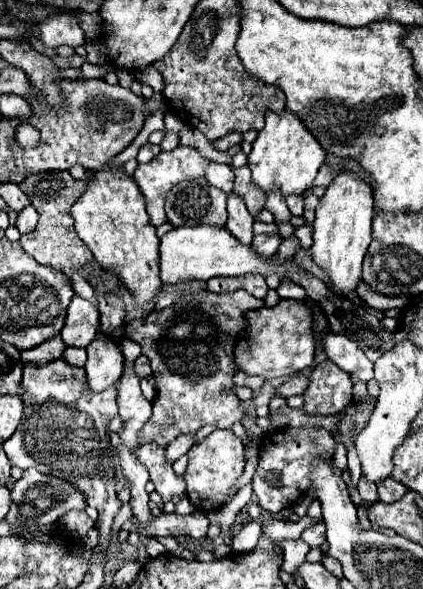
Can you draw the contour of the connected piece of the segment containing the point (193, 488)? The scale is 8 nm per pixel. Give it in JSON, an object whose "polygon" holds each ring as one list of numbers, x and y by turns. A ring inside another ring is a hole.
{"polygon":[[215,430,205,440,193,444,187,456,189,464,183,478,187,482,187,496,191,504,201,512,219,510,229,500,227,494,245,468,245,446,241,438,237,438,231,430]]}

